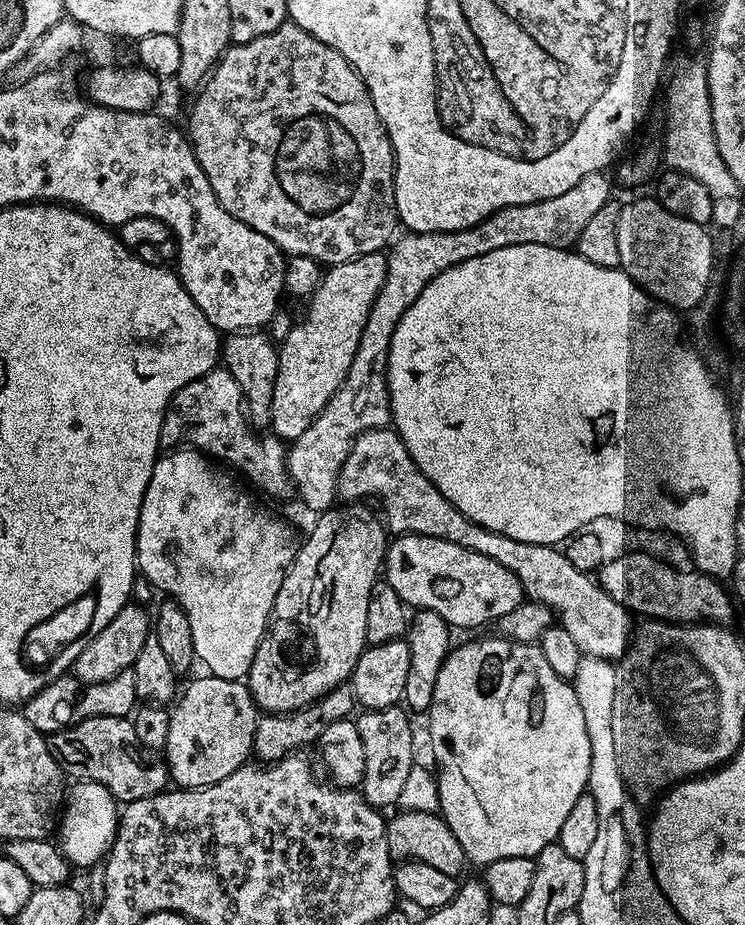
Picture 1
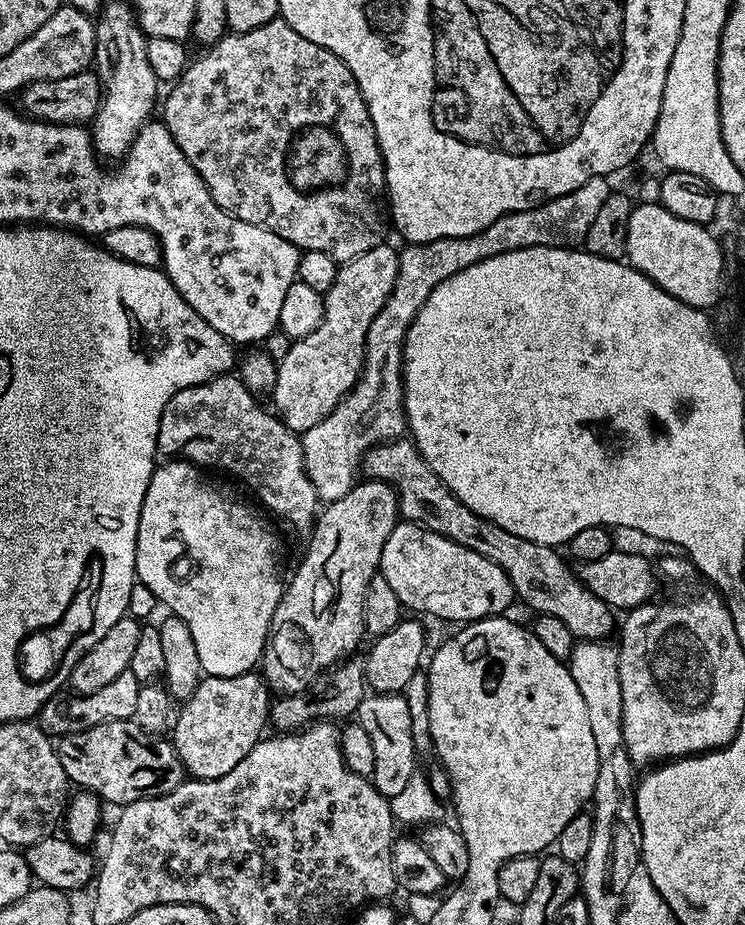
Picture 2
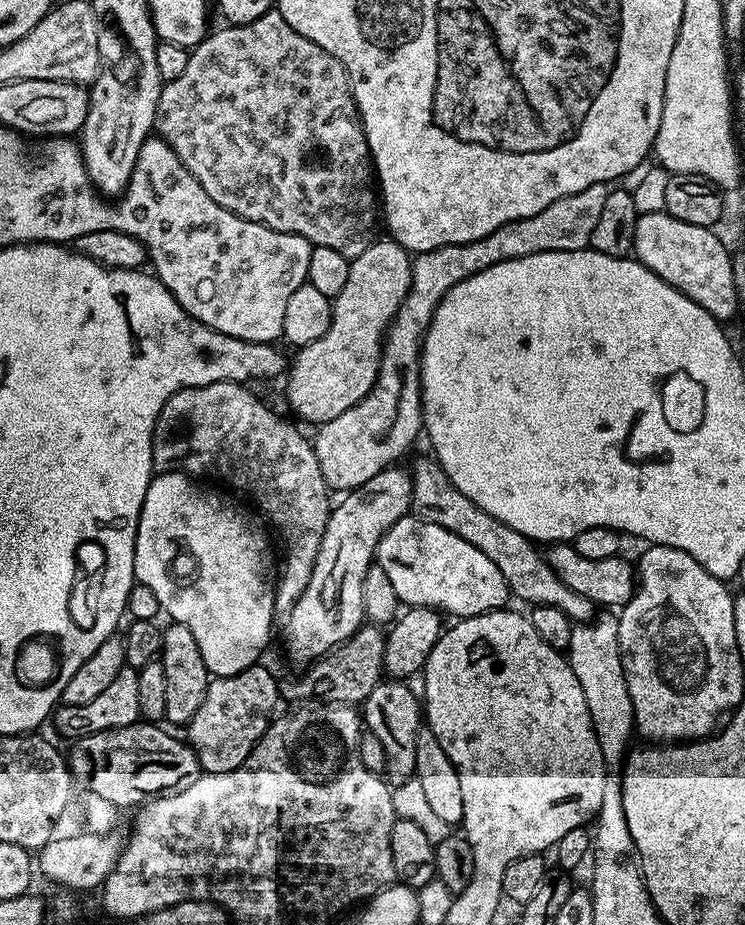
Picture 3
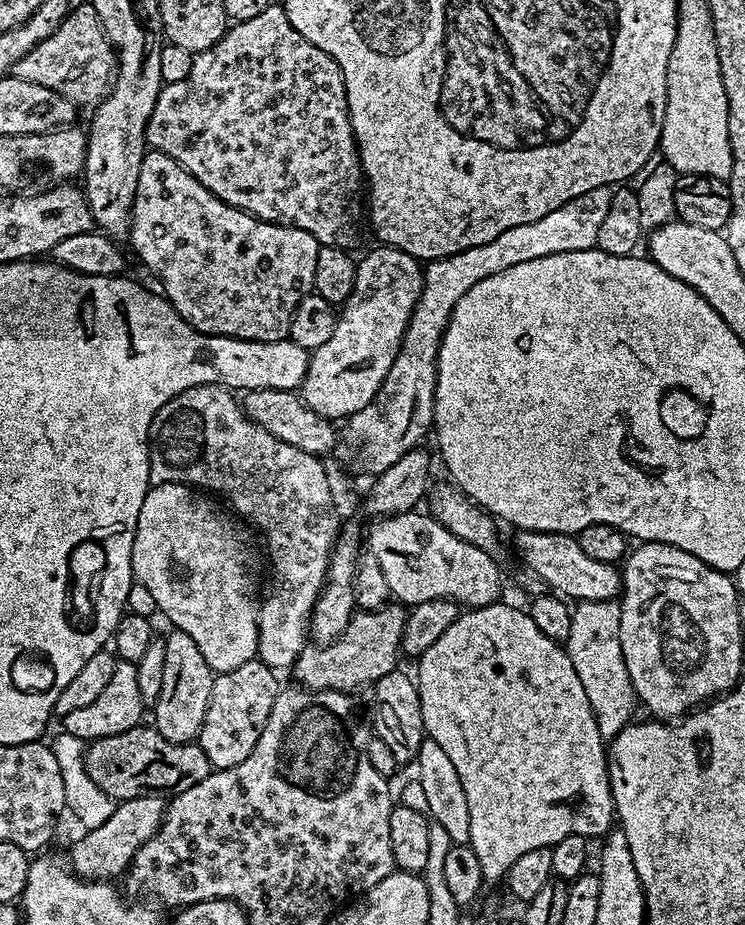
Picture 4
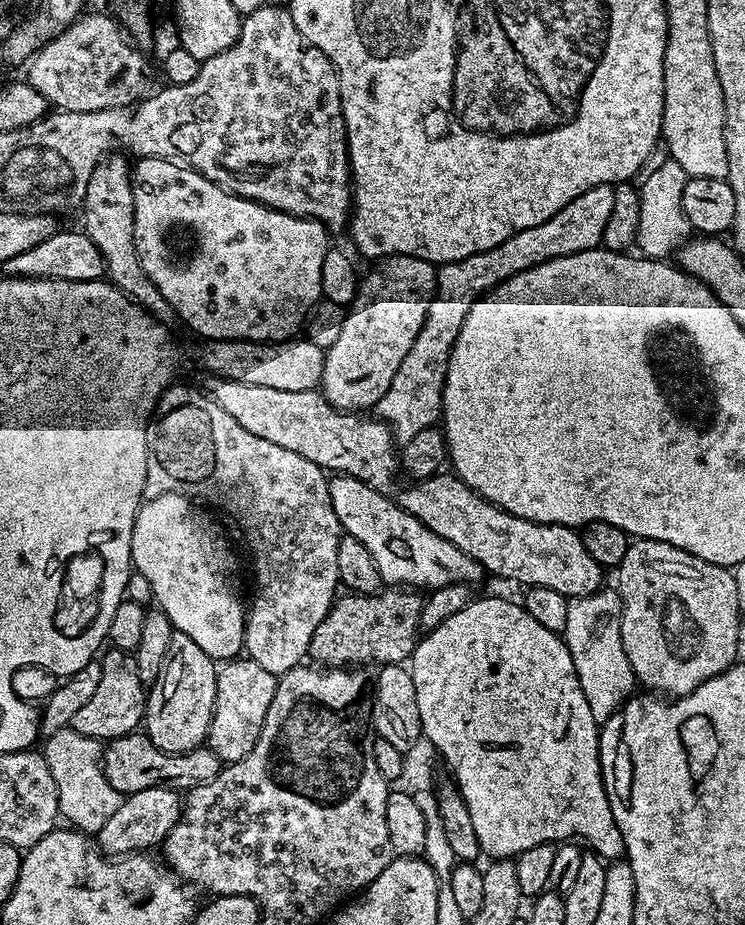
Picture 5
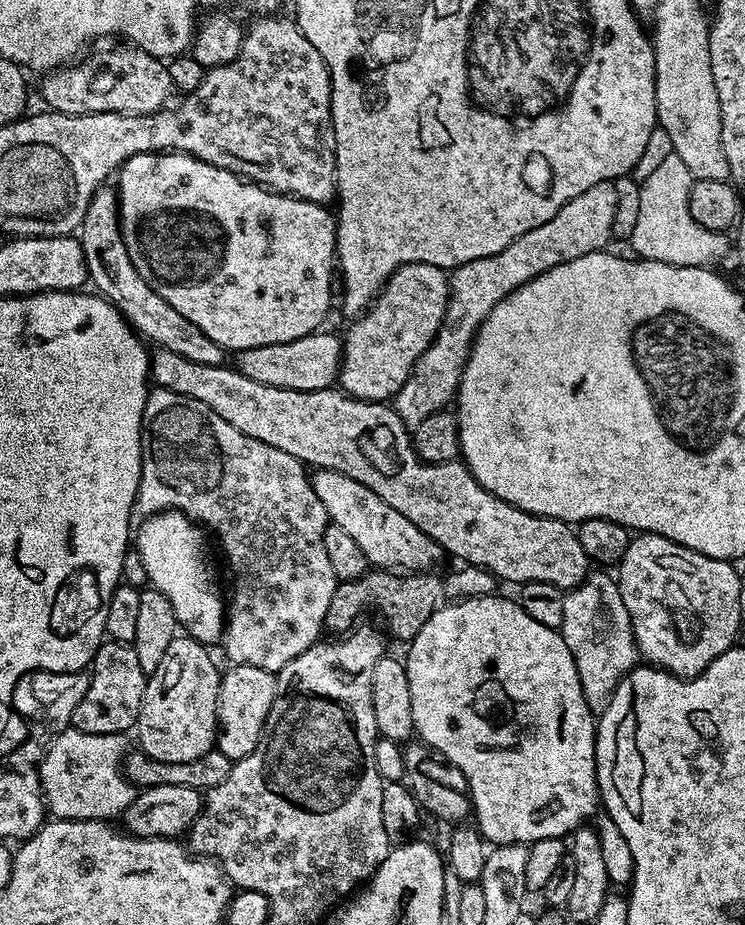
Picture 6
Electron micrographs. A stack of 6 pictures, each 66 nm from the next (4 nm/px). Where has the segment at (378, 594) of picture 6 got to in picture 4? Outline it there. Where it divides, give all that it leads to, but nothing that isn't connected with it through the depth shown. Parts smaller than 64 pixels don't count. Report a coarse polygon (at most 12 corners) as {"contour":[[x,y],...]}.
{"contour":[[405,605],[357,611],[290,675],[355,693],[397,671]]}

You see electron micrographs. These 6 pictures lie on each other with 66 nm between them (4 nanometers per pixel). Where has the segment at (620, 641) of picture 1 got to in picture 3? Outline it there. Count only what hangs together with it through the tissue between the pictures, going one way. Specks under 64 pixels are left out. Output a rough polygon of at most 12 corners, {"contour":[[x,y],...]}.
{"contour":[[431,455],[410,464],[411,511],[482,550],[528,606],[574,622],[598,608],[537,545],[474,506]]}

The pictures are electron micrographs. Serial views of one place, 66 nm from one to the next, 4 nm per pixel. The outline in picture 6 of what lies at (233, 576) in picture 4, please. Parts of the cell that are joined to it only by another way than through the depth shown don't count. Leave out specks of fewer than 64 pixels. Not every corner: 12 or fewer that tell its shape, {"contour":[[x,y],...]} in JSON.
{"contour":[[153,512],[134,532],[148,584],[205,646],[224,634],[205,529]]}

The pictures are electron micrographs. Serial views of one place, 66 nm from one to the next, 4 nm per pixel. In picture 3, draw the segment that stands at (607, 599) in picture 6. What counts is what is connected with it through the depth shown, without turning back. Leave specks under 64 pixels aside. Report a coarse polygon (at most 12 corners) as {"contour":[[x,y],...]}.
{"contour":[[619,619],[573,627],[567,662],[605,765],[623,765],[636,726]]}

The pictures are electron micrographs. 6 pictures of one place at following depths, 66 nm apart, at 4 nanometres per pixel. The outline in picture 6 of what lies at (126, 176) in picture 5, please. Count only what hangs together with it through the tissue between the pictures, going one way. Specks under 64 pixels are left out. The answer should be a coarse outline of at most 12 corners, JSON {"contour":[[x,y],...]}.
{"contour":[[96,189],[78,229],[91,287],[156,348],[223,365],[140,276],[115,190]]}

